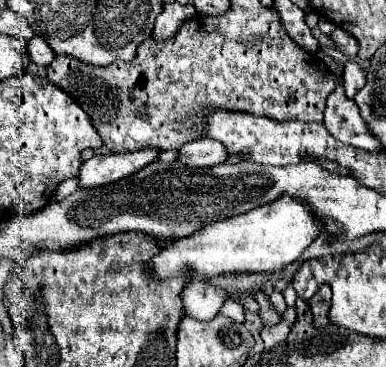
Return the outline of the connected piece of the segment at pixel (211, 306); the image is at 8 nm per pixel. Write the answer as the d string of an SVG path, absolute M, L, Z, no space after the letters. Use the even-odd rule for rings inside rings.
M192 281L182 291L182 303L184 303L184 315L196 319L196 321L208 321L212 319L222 303L226 301L226 293L212 285L210 281Z

